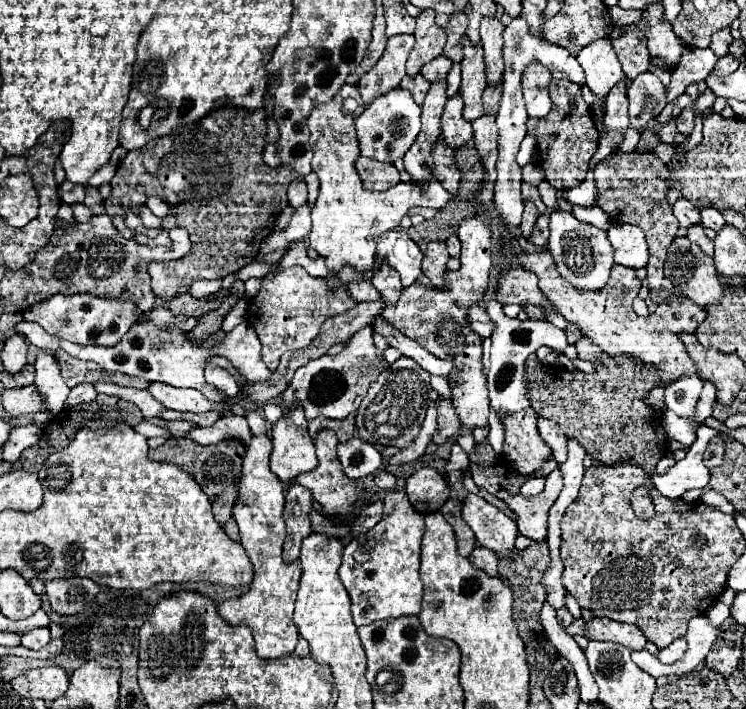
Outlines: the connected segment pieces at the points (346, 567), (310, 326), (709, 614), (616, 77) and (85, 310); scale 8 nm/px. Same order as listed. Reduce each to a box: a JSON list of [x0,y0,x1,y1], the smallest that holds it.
[[338,492,424,626],[248,266,358,370],[706,602,730,630],[576,36,624,132],[22,294,136,348]]

